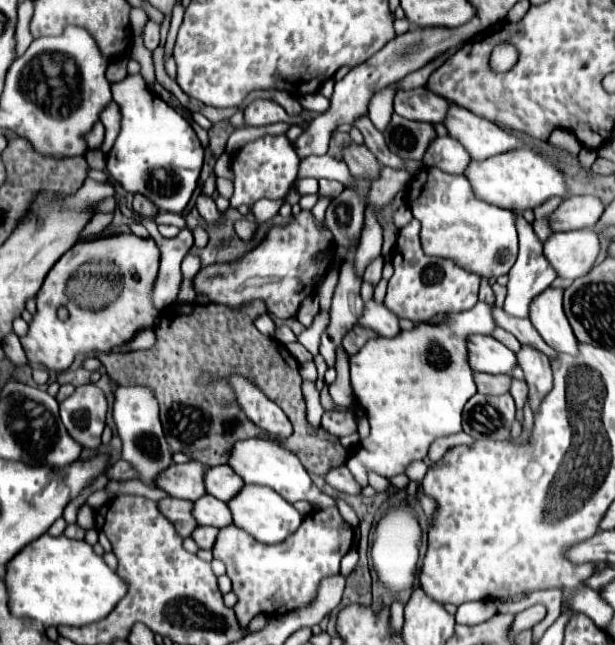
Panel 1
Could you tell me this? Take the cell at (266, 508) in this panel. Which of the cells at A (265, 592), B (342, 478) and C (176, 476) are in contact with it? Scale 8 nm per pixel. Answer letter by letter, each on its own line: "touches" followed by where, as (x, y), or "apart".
A: touches (267, 543)
B: apart
C: apart

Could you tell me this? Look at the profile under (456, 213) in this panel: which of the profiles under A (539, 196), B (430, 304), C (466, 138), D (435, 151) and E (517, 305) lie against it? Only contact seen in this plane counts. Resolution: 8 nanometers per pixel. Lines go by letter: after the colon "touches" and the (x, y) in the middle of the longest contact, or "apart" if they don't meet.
A: touches (483, 199)
B: touches (439, 255)
C: apart
D: touches (444, 171)
E: touches (517, 241)

